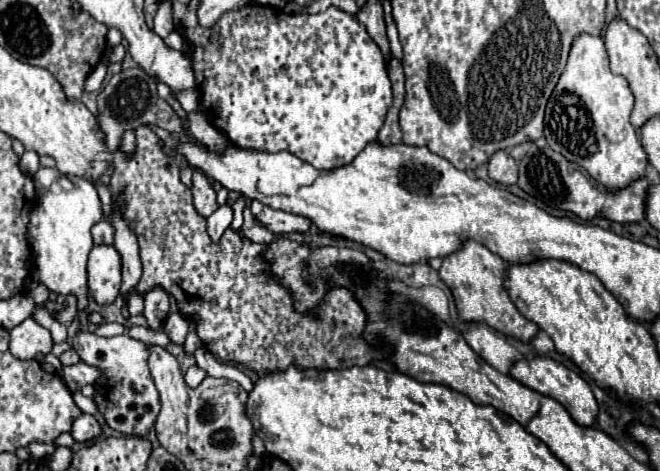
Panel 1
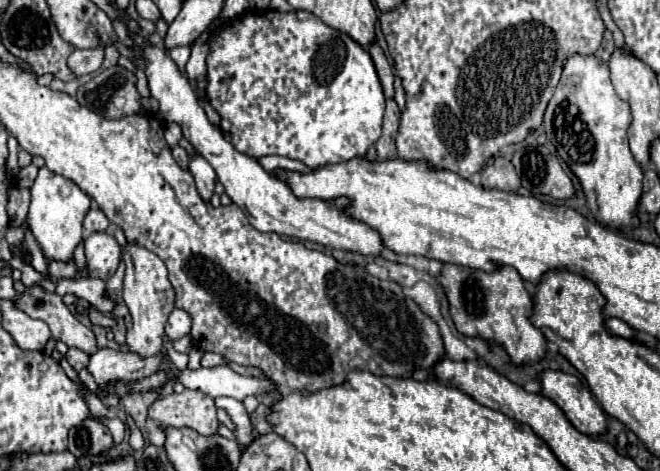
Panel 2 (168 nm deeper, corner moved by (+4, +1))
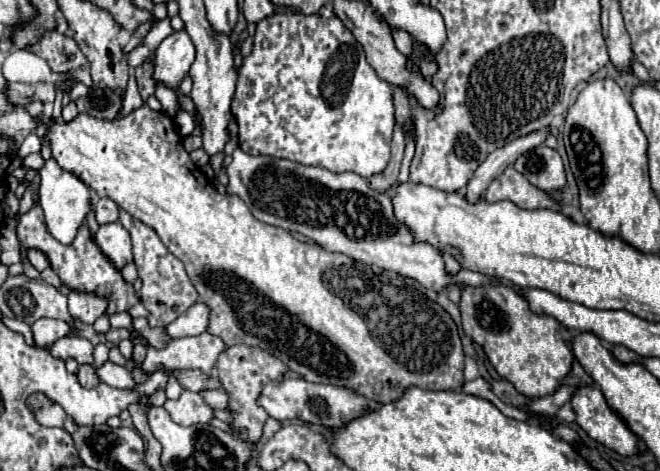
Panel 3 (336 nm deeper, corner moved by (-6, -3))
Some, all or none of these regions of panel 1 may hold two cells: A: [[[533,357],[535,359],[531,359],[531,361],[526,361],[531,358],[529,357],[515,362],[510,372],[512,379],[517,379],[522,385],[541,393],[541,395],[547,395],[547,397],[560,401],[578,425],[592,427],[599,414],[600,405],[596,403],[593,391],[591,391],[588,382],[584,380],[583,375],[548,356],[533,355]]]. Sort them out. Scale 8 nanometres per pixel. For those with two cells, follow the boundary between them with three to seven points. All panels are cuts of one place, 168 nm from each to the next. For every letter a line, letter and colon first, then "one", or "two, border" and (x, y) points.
A: one

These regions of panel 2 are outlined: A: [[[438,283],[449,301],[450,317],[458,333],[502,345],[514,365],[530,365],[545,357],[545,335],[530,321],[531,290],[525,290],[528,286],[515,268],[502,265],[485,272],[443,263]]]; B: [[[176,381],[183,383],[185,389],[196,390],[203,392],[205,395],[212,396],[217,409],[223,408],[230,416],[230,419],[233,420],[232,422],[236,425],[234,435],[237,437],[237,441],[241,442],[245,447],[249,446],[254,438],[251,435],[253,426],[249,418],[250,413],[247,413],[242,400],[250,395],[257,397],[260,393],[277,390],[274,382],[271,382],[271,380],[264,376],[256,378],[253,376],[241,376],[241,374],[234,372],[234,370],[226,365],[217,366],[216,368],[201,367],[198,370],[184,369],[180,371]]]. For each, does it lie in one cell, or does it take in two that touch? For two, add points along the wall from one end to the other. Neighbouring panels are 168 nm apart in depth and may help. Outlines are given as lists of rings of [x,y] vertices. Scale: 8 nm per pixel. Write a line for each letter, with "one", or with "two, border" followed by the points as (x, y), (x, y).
A: one
B: two, border (213, 398), (229, 396), (241, 401)

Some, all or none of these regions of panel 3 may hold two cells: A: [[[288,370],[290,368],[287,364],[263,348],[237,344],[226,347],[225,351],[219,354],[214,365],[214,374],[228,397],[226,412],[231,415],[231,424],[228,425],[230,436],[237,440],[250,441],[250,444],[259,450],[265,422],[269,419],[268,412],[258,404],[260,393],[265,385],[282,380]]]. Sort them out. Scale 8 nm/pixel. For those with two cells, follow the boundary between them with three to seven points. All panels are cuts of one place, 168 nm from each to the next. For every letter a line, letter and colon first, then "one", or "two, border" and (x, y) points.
A: one

